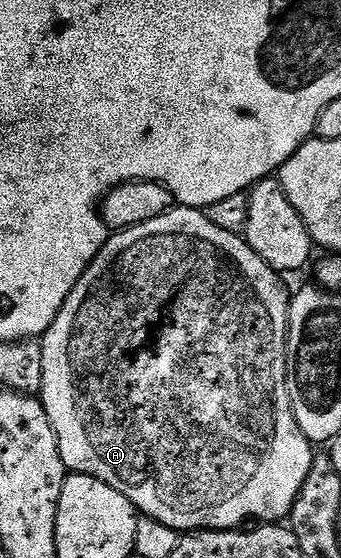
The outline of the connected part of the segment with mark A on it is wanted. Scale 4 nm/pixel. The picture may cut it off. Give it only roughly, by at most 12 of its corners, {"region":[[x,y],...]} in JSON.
{"region":[[174,207],[40,338],[69,473],[277,523],[314,446],[290,290]]}

